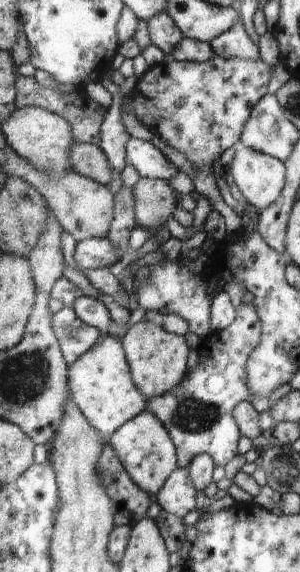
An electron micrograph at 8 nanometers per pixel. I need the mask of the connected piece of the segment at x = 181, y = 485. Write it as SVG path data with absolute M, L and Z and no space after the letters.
M188 466L177 468L167 478L165 484L157 493L156 501L161 506L161 510L182 519L187 512L197 510L197 490L189 480L187 468Z

